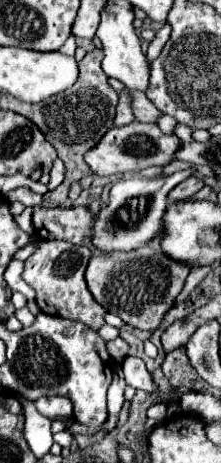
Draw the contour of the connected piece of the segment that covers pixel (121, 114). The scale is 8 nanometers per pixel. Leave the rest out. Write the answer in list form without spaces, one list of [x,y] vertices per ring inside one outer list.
[[[124,90],[124,92],[120,92],[120,104],[116,108],[114,124],[116,126],[126,126],[132,120],[134,120],[134,116],[132,116],[132,110],[130,110],[130,96],[128,96],[128,90]]]

